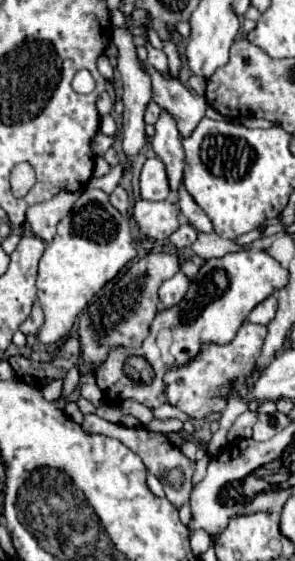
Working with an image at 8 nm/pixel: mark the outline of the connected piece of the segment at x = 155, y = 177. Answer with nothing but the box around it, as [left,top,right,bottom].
[140,157,170,201]

